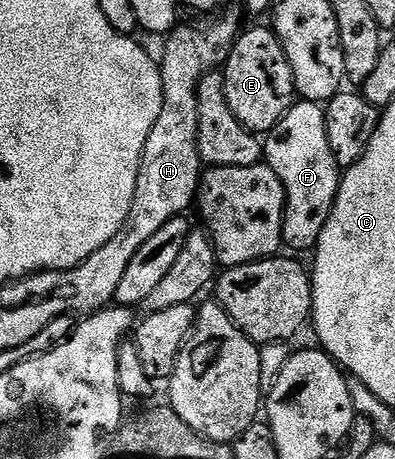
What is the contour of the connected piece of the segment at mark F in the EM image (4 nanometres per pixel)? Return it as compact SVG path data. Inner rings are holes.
M296 101L289 112L265 138L265 164L277 172L277 180L285 188L287 203L283 209L283 246L291 250L314 251L319 244L319 237L333 212L333 204L337 200L341 168L333 156L333 148L329 148L329 132L327 131L327 112L320 103Z

